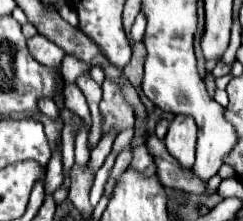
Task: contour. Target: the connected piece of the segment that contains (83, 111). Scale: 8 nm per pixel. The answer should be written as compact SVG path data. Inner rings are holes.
M75 82L65 84L64 97L66 108L86 122L89 134L92 125L89 107L85 96Z

